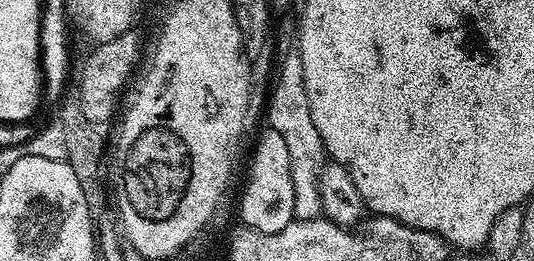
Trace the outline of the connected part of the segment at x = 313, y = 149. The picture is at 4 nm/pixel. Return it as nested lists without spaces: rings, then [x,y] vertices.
[[[290,44],[278,66],[268,102],[269,127],[278,132],[287,145],[292,173],[294,214],[297,219],[317,218],[321,215],[318,180],[326,153],[316,126],[312,122],[307,89],[304,88],[303,58],[297,45]]]

